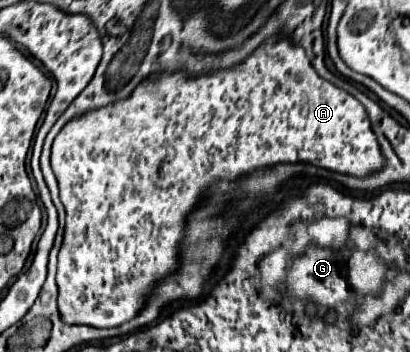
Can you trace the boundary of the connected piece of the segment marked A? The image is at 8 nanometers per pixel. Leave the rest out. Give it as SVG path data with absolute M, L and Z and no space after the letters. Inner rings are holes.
M287 37L263 43L231 71L197 79L187 79L181 73L153 77L139 85L127 101L117 101L69 121L51 149L51 167L67 211L57 269L63 321L117 327L135 317L157 281L177 269L177 247L185 217L207 187L217 177L233 181L241 173L281 161L305 161L357 177L383 167L383 155L363 105L347 91L321 79L305 51L291 45ZM167 147L175 149L175 157L163 169Z

